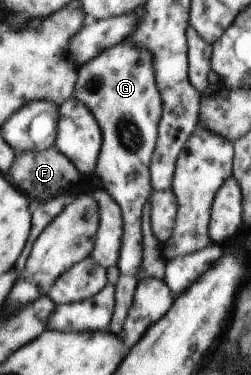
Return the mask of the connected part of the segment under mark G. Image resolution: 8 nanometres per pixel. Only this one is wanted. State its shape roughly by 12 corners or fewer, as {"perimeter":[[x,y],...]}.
{"perimeter":[[123,43],[80,65],[72,97],[103,127],[94,173],[122,212],[108,331],[141,267],[161,100],[151,54]]}

